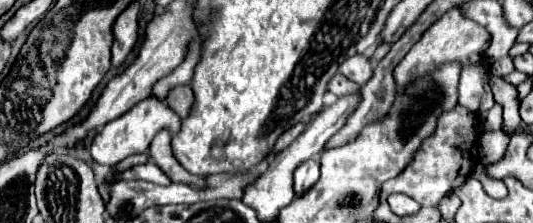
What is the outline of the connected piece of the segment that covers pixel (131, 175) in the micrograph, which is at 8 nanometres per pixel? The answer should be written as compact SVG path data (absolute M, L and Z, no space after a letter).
M147 162L143 166L133 166L127 172L119 174L117 180L147 180L147 182L153 182L159 186L167 186L171 182L169 176L165 176L165 172L153 162Z

